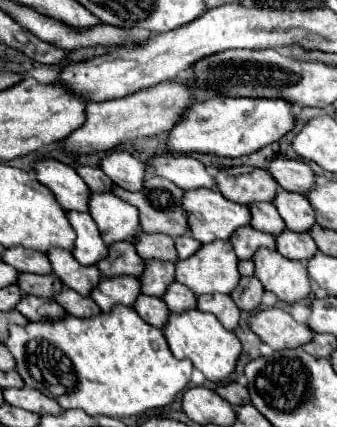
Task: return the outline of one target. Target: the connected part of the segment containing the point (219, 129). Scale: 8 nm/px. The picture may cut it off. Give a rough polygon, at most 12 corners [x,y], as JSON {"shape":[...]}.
{"shape":[[284,98],[192,104],[174,152],[248,156],[296,122]]}

